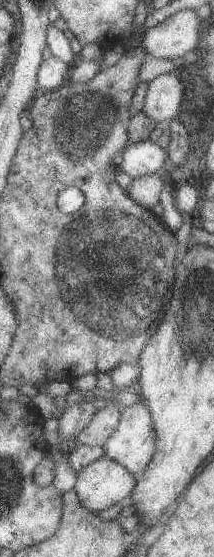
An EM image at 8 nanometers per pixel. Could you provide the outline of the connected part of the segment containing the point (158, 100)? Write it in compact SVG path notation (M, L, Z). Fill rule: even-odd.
M160 74L148 82L142 114L154 120L154 124L178 120L182 100L184 100L184 86L178 74Z

